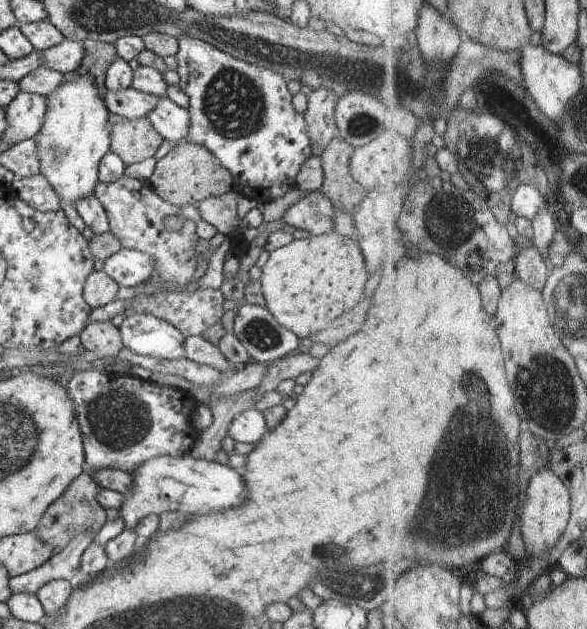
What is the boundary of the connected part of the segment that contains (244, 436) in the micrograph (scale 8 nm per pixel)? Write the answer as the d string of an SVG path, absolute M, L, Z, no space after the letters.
M255 408L247 409L233 417L228 434L235 442L255 444L268 430L264 416Z

